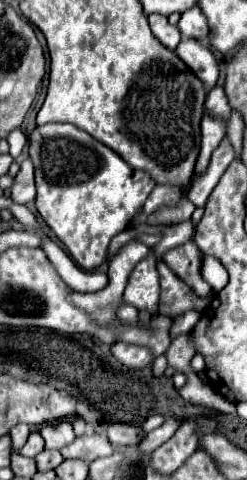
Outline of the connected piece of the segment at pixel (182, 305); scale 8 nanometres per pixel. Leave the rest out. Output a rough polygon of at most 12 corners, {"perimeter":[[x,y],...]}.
{"perimeter":[[157,263],[159,313],[169,317],[203,311],[211,297],[197,297],[175,273]]}

